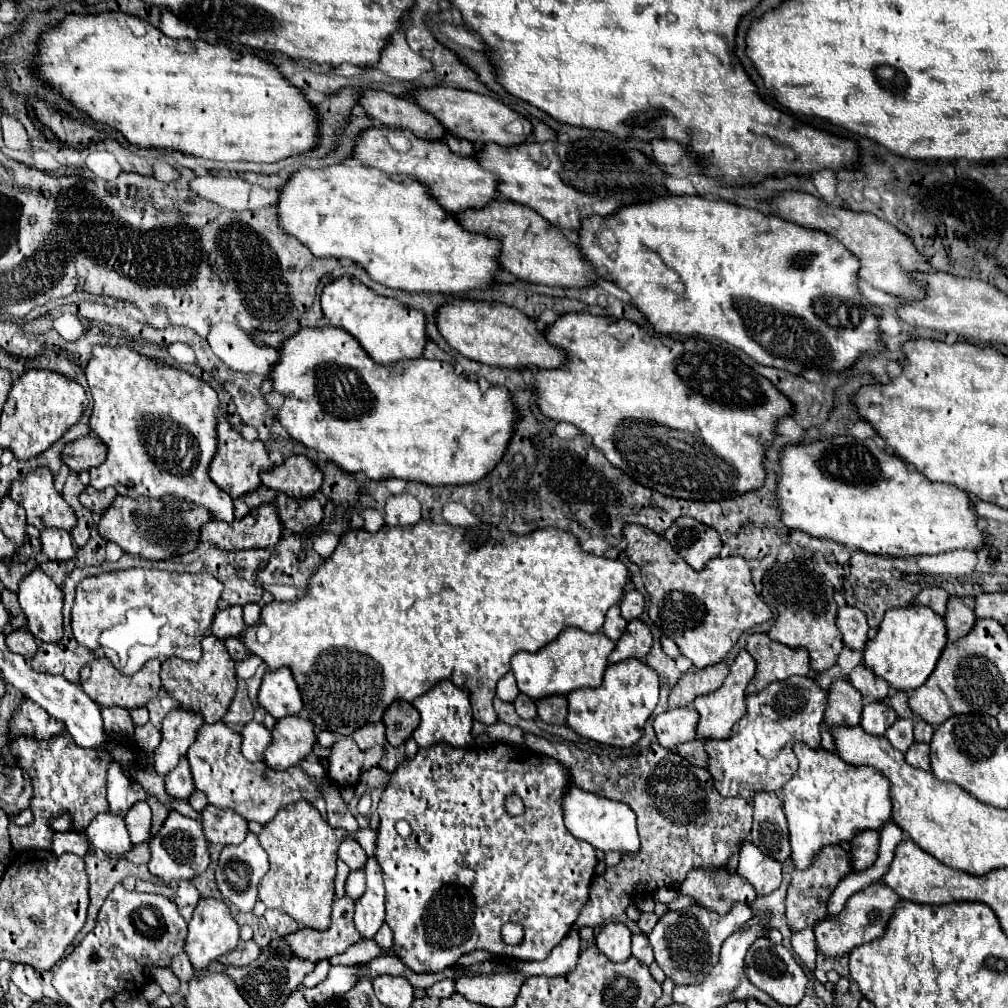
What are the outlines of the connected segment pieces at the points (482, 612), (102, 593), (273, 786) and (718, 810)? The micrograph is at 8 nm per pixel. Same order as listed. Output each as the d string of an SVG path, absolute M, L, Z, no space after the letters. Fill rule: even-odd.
M420 520L414 526L384 526L376 534L368 530L350 530L340 536L340 542L330 558L324 560L324 564L318 568L318 572L310 578L308 590L302 598L296 598L294 602L270 602L260 612L260 624L266 624L270 630L270 640L266 644L260 644L256 638L258 624L248 626L244 632L244 644L246 648L260 656L270 670L278 670L282 666L292 670L292 676L298 684L298 690L304 700L304 708L312 714L308 716L310 722L320 730L330 730L336 734L350 736L354 730L358 730L364 724L378 722L382 718L382 712L398 698L404 698L412 702L420 694L428 692L432 684L440 682L442 678L452 680L456 686L468 690L470 702L474 708L474 720L490 726L496 724L496 712L492 708L492 700L496 696L496 682L510 670L510 658L512 654L526 650L536 652L542 646L550 644L564 628L574 626L586 632L598 632L604 624L604 616L610 606L620 604L624 596L624 584L630 580L630 574L626 566L620 560L610 560L604 556L594 556L590 552L584 552L574 538L574 534L566 534L558 528L544 528L536 530L524 536L512 534L512 532L500 532L498 528L462 528L462 526L450 526L444 522L432 522L432 520Z
M128 568L128 570L118 570L118 572L108 572L108 574L98 574L84 578L76 586L76 600L72 606L72 634L74 638L90 648L90 650L104 649L105 656L108 657L114 666L122 674L134 674L138 672L146 660L150 658L168 658L168 656L178 656L184 660L200 660L202 658L202 648L198 646L202 636L210 630L212 618L218 610L218 600L222 594L222 586L212 574L200 572L200 574L178 574L178 572L166 572L166 570L148 570L148 568ZM148 608L156 616L164 616L166 624L160 628L160 638L154 646L144 646L138 644L130 650L128 654L128 664L120 666L118 664L118 654L112 648L104 648L98 644L98 636L102 630L108 630L112 626L124 624L126 622L126 612L130 610L140 610Z
M224 722L204 724L198 732L196 742L188 748L186 754L194 784L200 792L206 794L208 802L218 808L228 808L240 814L246 820L266 824L276 816L276 812L292 802L314 802L320 796L318 782L308 778L300 766L288 770L266 770L264 762L248 762L240 752L240 734L230 730Z
M652 744L646 754L632 754L618 760L600 758L576 746L568 750L556 748L546 754L570 768L572 782L578 788L620 800L638 816L640 850L636 854L624 854L620 864L592 880L588 906L580 910L580 918L574 922L576 930L582 926L596 928L610 918L622 916L636 894L648 894L662 886L680 886L692 868L710 870L728 864L738 842L750 834L750 802L744 798L722 798L708 770L692 766L686 758L680 758L660 744Z

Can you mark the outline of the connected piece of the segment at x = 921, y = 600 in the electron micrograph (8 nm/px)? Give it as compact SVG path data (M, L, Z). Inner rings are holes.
M930 586L920 590L920 594L914 598L914 604L922 604L932 608L936 614L944 614L946 612L946 602L948 602L948 592L940 586Z

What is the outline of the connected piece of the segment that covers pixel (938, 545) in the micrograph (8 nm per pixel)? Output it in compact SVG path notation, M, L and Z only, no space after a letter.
M832 436L832 438L824 438L818 440L814 444L800 444L800 446L786 446L782 450L780 456L780 480L778 480L778 500L780 500L780 508L782 508L782 522L790 528L798 528L810 536L816 538L828 538L834 540L838 544L844 546L856 546L868 554L882 554L882 556L920 556L920 554L940 554L946 550L958 550L958 548L968 548L968 550L980 550L986 544L984 532L978 528L978 514L972 510L974 508L974 500L970 500L970 496L952 486L952 484L936 484L936 482L928 482L928 478L924 478L924 474L920 474L918 470L910 470L908 464L904 464L902 458L898 458L896 454L888 452L884 446L876 444L874 440L870 440L870 452L866 448L864 442L856 440L856 438L848 438L848 436Z

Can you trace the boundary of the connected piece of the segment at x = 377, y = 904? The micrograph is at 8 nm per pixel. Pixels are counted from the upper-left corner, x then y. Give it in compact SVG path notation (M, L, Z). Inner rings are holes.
M368 850L368 864L366 864L366 892L356 900L356 914L354 924L358 932L372 940L374 934L384 924L384 882L382 882L382 870L376 862L376 856L372 856L372 850Z

